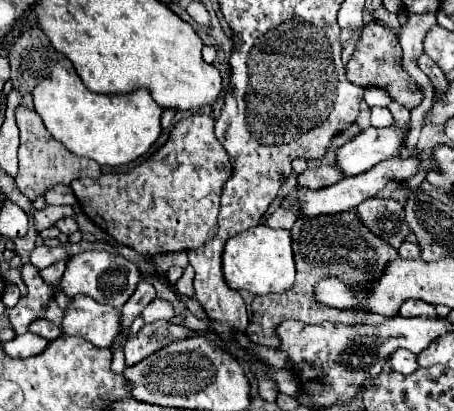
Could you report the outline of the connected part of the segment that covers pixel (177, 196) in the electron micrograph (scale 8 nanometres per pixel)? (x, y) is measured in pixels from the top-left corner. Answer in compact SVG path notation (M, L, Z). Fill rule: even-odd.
M195 114L175 124L165 146L151 158L129 172L109 172L97 178L79 178L71 182L71 190L81 204L85 216L105 230L115 242L133 248L141 256L155 256L163 252L181 252L205 244L209 236L217 234L217 212L221 188L231 176L231 162L225 148L213 134L213 118Z

